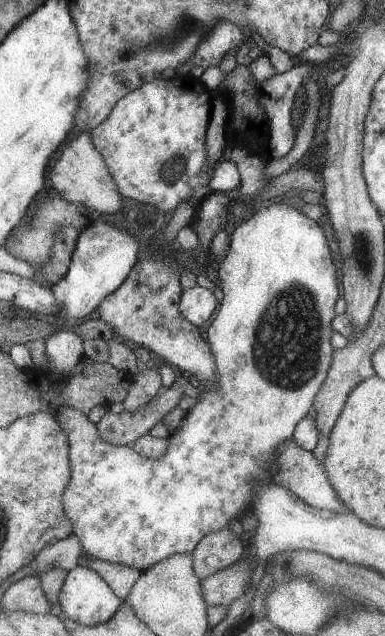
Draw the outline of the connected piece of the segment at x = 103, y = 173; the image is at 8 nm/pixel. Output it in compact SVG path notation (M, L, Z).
M90 130L79 136L75 134L75 138L71 136L62 146L61 156L49 172L49 178L59 197L69 203L93 208L93 211L99 212L99 215L104 215L105 218L108 218L109 214L119 212L123 206L122 197L117 192L115 180L111 178L104 160L92 144Z

